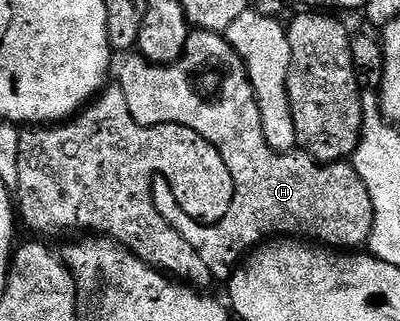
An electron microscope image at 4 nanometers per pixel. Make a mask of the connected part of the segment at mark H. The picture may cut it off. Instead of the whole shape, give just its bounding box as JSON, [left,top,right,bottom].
[117,29,374,281]

